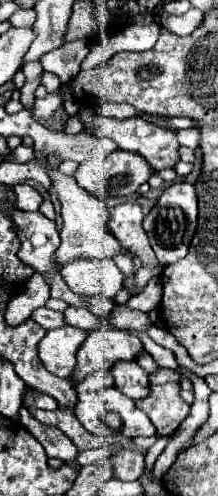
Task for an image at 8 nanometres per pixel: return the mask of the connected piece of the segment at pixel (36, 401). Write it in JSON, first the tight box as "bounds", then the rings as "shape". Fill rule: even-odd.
{"bounds":[23,391,57,411],"shape":[[[31,391],[27,397],[23,398],[23,404],[26,408],[35,407],[38,409],[49,409],[55,411],[57,409],[57,401],[45,393],[39,391]]]}

